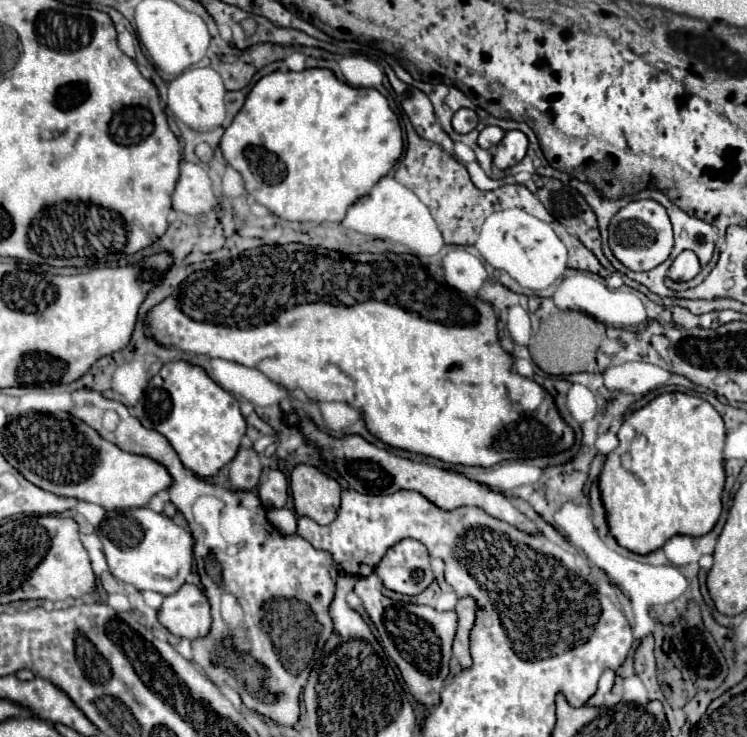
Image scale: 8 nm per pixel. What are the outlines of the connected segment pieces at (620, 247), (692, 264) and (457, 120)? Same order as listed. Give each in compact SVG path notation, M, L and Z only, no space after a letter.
M638 200L624 206L608 226L612 254L630 270L652 270L672 252L672 224L666 210L654 200Z
M690 250L682 252L676 256L676 260L672 262L670 266L670 280L674 282L688 282L692 280L696 274L700 272L700 262L698 262L698 256Z
M470 108L458 110L458 112L454 114L454 118L452 118L452 128L454 128L456 132L460 132L460 134L468 134L470 130L476 128L476 124L478 124L478 116L476 116L476 112L470 110Z

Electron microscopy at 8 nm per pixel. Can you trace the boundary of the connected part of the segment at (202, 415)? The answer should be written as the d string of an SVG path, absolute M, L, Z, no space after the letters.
M182 360L164 364L148 382L140 402L134 406L134 416L144 428L160 432L176 450L182 464L200 478L216 476L236 456L246 432L238 400L210 380L202 368Z

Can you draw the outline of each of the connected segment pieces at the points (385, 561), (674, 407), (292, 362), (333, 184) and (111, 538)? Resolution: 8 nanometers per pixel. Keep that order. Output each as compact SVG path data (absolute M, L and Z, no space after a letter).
M402 540L384 554L376 566L376 574L394 592L420 594L430 584L432 574L428 550L418 540Z
M684 392L660 394L624 420L618 430L620 444L606 456L598 478L608 528L620 546L636 554L650 554L662 548L676 534L704 536L714 528L722 512L720 496L724 490L724 438L724 420L714 406Z
M284 244L284 246L260 246L252 250L244 250L238 258L230 262L230 266L214 268L214 270L198 270L192 272L172 296L164 298L160 304L146 312L146 336L154 338L156 344L164 348L176 348L182 352L204 354L210 358L230 360L248 368L258 368L272 382L284 386L286 390L302 390L314 402L348 402L352 408L360 410L370 434L388 444L390 448L408 450L422 456L432 456L448 464L464 464L464 466L494 466L502 460L510 458L536 458L536 456L552 456L572 446L574 432L560 418L552 396L538 386L534 380L514 374L510 370L512 356L500 346L496 332L496 314L492 306L478 296L470 296L458 292L442 280L430 276L428 268L412 254L354 254L346 256L340 252L330 252L326 248L312 248L304 244Z
M310 68L310 70L302 70L302 72L272 72L268 76L264 76L262 80L258 80L254 84L254 88L250 90L244 108L236 114L236 118L232 120L232 124L226 128L222 140L220 140L220 150L224 154L224 158L228 160L228 164L232 168L236 168L244 182L246 182L246 190L248 194L262 206L266 206L272 214L286 218L286 220L296 220L296 222L342 222L348 208L362 196L366 196L370 192L370 188L388 174L388 170L398 162L404 151L403 131L396 114L390 110L388 100L374 88L352 88L346 82L340 82L330 70L324 68Z
M148 508L108 512L98 536L104 544L110 572L124 584L130 584L138 590L152 590L170 596L180 590L194 564L194 538L190 530Z

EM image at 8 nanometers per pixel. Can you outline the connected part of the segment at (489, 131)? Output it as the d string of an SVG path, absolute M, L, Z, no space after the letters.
M486 126L478 136L478 146L484 150L492 150L504 136L504 130L498 126Z

